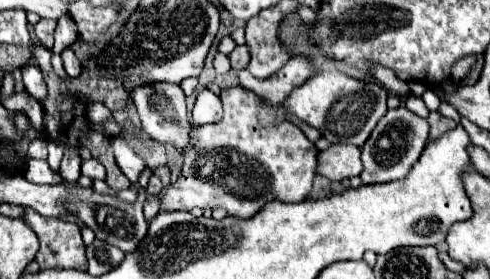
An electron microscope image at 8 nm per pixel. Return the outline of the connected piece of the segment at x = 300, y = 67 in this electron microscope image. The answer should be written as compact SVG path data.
M293 58L287 62L283 70L279 70L279 74L271 74L271 78L265 78L265 80L251 76L247 70L241 70L239 82L241 86L253 90L257 96L269 100L273 106L283 106L291 90L301 86L307 78L311 78L311 74L313 74L313 68L309 60Z

